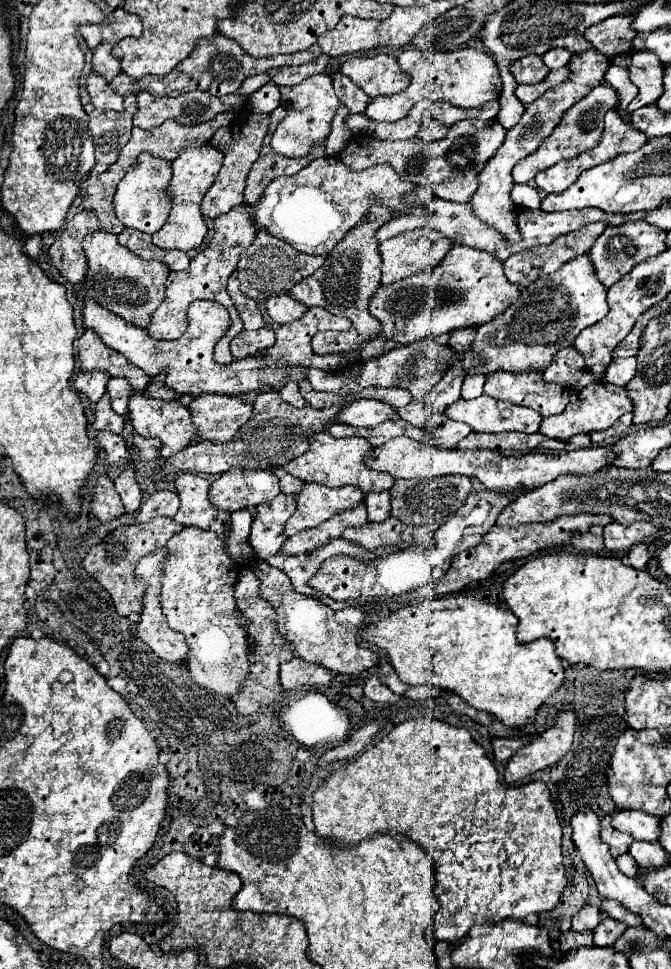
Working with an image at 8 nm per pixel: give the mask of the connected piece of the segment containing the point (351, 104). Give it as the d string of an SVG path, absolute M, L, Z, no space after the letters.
M335 72L333 74L333 84L335 84L337 98L347 106L349 114L365 112L365 108L367 108L371 98L349 76L345 76L341 72Z

